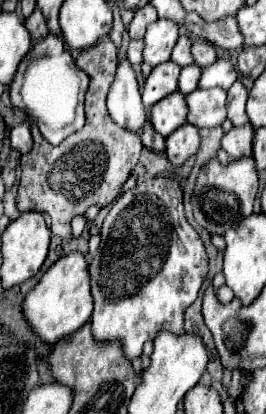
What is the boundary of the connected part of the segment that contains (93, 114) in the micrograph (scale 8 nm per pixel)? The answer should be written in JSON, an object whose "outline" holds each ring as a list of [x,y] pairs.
{"outline":[[[102,38],[94,46],[82,50],[76,58],[76,66],[90,76],[90,86],[86,92],[86,124],[80,132],[68,136],[58,146],[44,140],[38,126],[32,124],[34,148],[22,156],[20,186],[18,186],[18,210],[38,210],[52,220],[52,234],[70,240],[70,220],[84,214],[86,208],[104,208],[120,196],[122,184],[128,180],[132,168],[138,162],[142,142],[140,136],[120,128],[108,114],[106,94],[114,82],[118,56],[116,46],[110,38]]]}

